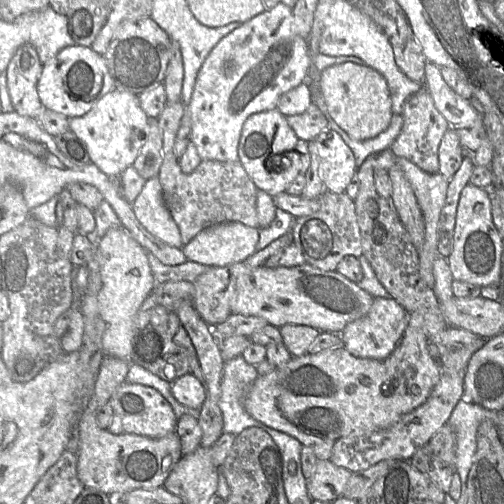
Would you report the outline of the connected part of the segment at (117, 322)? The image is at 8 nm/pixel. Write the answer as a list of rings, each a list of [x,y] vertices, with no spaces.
[[[111,228],[98,240],[102,288],[98,301],[106,329],[102,339],[104,356],[132,363],[132,342],[136,334],[134,319],[145,299],[157,285],[148,261],[147,252],[124,228]]]

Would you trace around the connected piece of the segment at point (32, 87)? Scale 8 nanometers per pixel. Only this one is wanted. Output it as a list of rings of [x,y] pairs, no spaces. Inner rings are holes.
[[[31,44],[21,45],[8,64],[8,92],[14,112],[19,115],[38,119],[44,109],[37,91],[42,66],[38,53]]]

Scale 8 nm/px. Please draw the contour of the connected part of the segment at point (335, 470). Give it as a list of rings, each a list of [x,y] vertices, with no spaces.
[[[330,459],[317,460],[313,474],[306,481],[308,494],[312,500],[333,502],[342,496],[351,474]]]

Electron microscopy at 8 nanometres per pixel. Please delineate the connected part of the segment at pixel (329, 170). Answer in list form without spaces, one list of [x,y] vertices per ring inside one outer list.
[[[331,128],[322,131],[314,143],[325,189],[337,194],[346,192],[353,175],[359,169],[352,150]]]

